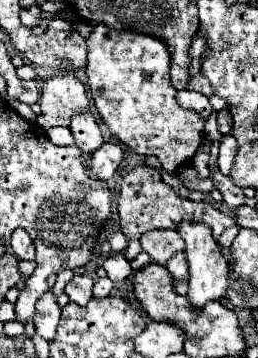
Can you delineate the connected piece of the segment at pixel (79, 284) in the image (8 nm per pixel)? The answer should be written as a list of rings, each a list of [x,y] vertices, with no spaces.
[[[74,275],[74,279],[66,285],[66,295],[70,301],[78,305],[86,305],[86,301],[92,299],[92,277],[90,275]]]

